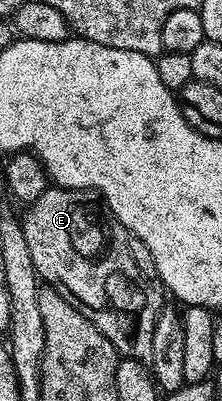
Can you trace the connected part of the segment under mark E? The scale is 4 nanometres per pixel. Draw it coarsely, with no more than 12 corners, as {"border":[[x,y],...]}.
{"border":[[45,188],[37,278],[124,359],[148,359],[162,286],[146,247],[78,189]]}

